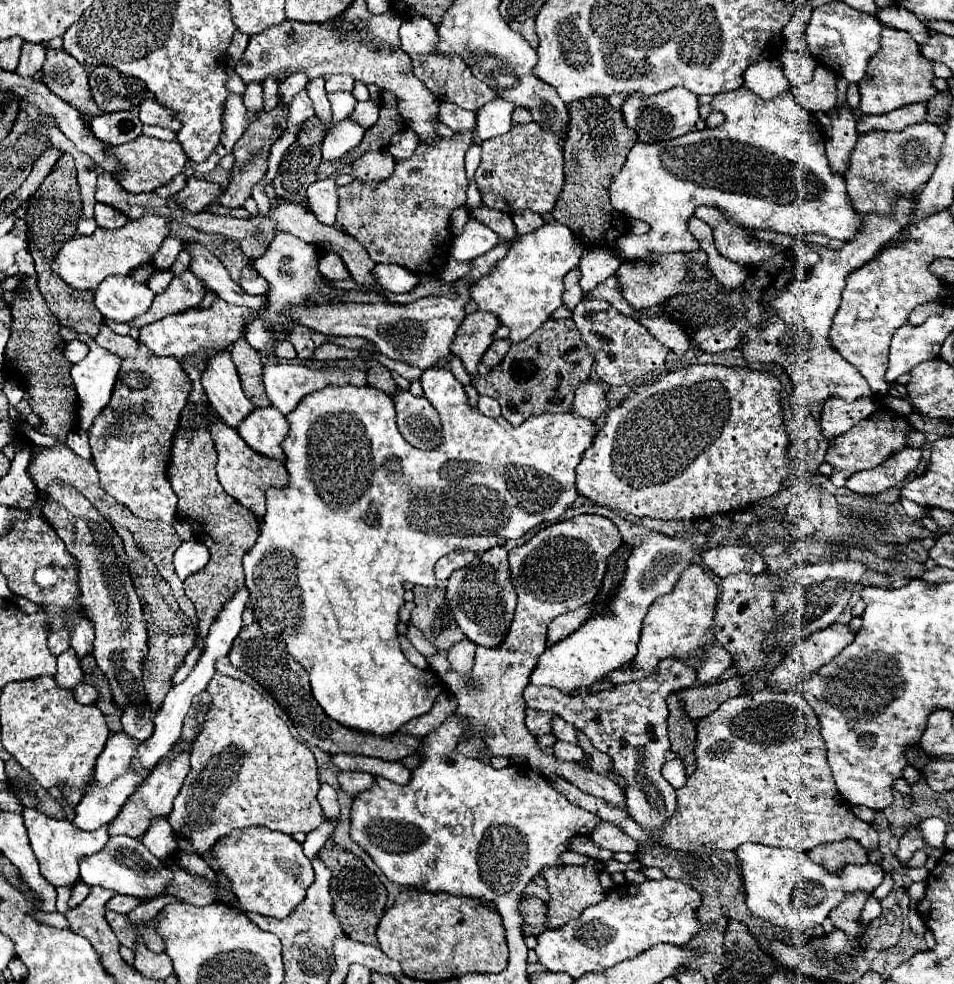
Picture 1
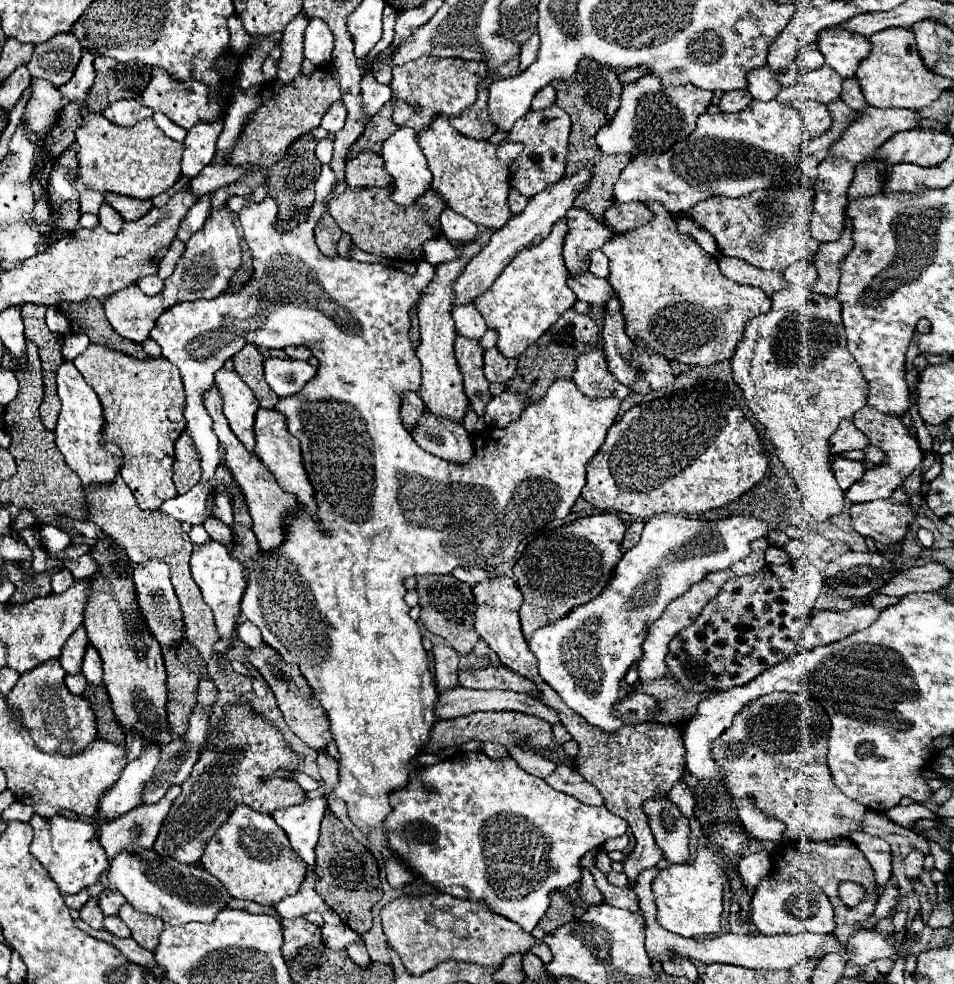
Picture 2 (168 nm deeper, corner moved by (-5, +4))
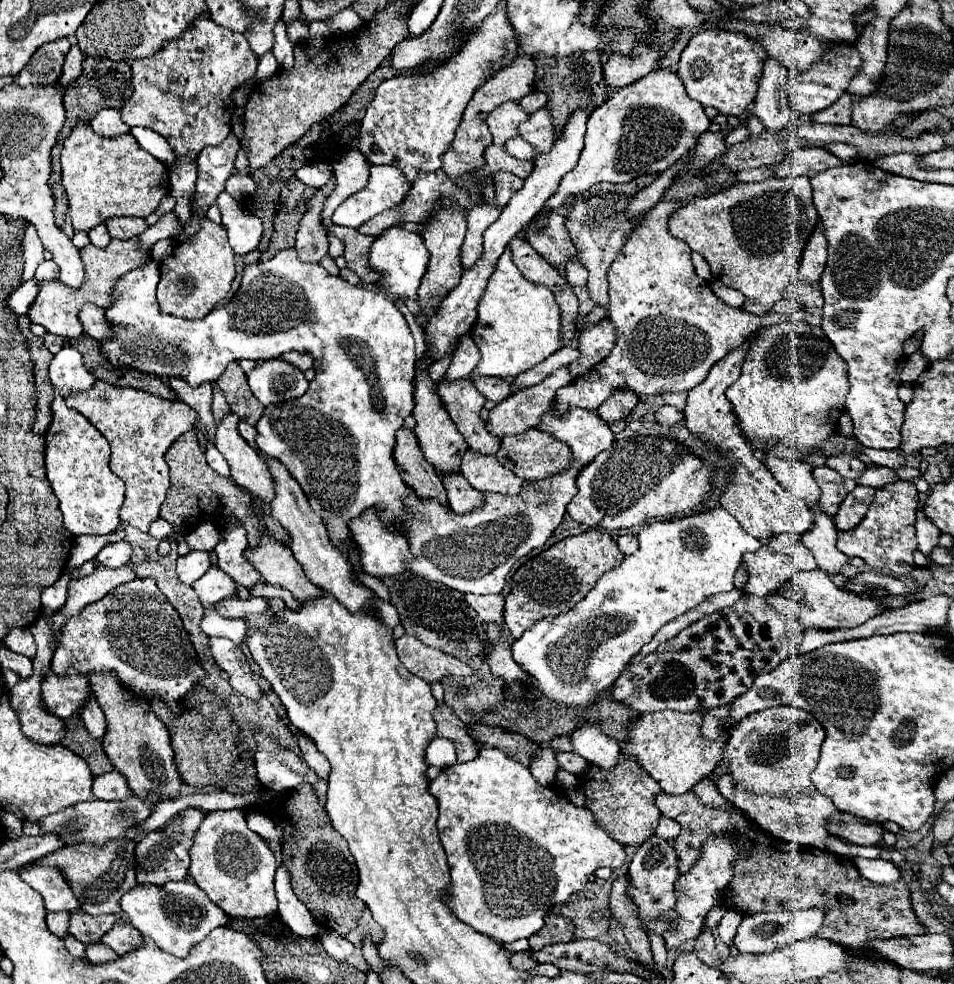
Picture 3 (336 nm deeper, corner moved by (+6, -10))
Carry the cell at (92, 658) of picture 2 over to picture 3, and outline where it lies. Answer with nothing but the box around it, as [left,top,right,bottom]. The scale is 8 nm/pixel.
[81,697,107,741]

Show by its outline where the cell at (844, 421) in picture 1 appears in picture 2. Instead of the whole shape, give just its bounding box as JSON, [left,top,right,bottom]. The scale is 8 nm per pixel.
[830,421,870,455]

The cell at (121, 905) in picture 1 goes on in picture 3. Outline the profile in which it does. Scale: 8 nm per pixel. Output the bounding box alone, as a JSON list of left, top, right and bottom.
[69,911,119,945]

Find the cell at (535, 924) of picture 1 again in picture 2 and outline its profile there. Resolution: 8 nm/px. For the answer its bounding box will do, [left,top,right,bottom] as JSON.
[538,891,574,933]

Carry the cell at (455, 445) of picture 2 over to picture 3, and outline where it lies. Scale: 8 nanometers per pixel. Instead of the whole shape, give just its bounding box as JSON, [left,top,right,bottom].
[443,473,483,513]

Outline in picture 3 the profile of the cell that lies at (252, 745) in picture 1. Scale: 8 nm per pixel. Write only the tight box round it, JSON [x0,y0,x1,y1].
[135,809,205,885]

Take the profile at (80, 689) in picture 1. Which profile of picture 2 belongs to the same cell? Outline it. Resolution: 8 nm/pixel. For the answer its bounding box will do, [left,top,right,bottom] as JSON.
[66,673,88,695]

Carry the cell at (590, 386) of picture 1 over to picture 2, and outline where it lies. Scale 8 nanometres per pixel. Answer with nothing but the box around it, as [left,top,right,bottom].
[572,347,631,399]

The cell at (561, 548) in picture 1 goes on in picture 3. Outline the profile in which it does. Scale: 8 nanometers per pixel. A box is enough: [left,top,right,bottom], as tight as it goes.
[505,529,625,639]

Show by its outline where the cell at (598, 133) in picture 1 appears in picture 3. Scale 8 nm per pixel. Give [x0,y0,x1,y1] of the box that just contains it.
[535,51,609,135]

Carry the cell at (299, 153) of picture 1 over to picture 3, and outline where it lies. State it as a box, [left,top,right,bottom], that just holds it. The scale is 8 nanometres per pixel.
[259,177,317,261]

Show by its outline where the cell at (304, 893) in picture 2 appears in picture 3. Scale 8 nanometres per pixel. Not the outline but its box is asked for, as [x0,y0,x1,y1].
[121,881,231,957]

